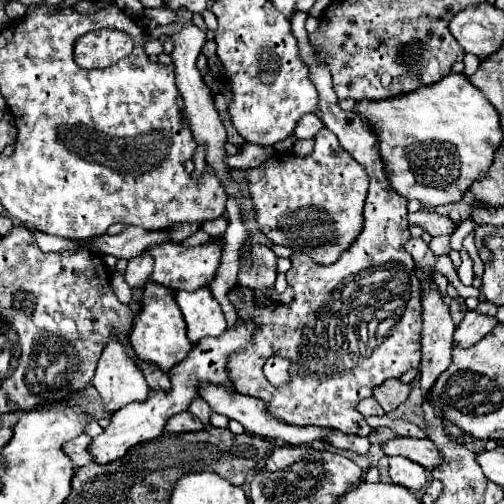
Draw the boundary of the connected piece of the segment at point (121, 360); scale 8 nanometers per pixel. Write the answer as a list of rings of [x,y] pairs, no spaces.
[[[119,330],[111,332],[111,338],[109,338],[107,346],[103,348],[97,372],[93,376],[93,384],[95,384],[95,388],[99,390],[99,394],[105,402],[105,410],[109,410],[109,412],[115,412],[129,402],[145,400],[145,394],[149,392],[149,386],[145,382],[145,376],[141,374],[141,368],[137,366],[137,360],[129,354],[129,342],[121,340]]]

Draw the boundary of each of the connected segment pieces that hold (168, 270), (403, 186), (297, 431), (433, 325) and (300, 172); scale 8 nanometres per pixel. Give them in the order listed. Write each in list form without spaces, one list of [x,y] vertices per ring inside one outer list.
[[[209,240],[207,244],[201,244],[201,246],[183,246],[175,242],[163,242],[157,246],[151,246],[149,252],[155,258],[155,270],[151,274],[151,280],[171,290],[197,290],[197,288],[209,286],[221,264],[221,242],[217,240]]]
[[[449,72],[441,82],[421,86],[421,90],[415,90],[413,94],[401,94],[401,98],[357,102],[355,112],[361,114],[361,118],[365,118],[379,136],[381,156],[387,164],[393,190],[407,200],[419,200],[423,206],[445,206],[459,202],[473,182],[485,178],[493,164],[493,154],[503,142],[499,112],[463,72]]]
[[[205,386],[205,390],[201,390],[201,398],[211,406],[213,412],[219,412],[231,420],[237,420],[239,424],[243,424],[243,428],[251,434],[259,434],[259,436],[267,436],[267,438],[279,438],[287,444],[293,446],[301,446],[307,442],[317,442],[323,440],[325,434],[331,432],[331,428],[323,428],[323,426],[295,426],[295,424],[287,424],[281,418],[275,418],[263,400],[253,398],[253,396],[243,396],[235,390],[221,390],[221,386]]]
[[[435,288],[427,290],[421,298],[421,364],[419,364],[419,384],[425,394],[429,386],[439,378],[443,370],[447,370],[451,362],[453,348],[453,332],[455,324],[449,316],[449,306],[445,304],[445,296]]]
[[[323,128],[315,136],[315,150],[307,156],[295,156],[293,152],[277,152],[275,156],[267,158],[259,168],[245,170],[249,182],[249,196],[255,208],[257,228],[275,244],[287,246],[293,252],[303,252],[311,256],[317,264],[333,264],[339,256],[355,242],[355,238],[363,230],[363,204],[369,188],[367,174],[361,164],[349,156],[337,136]]]

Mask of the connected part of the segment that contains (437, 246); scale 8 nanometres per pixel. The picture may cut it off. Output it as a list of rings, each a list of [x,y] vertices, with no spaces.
[[[447,234],[447,236],[437,236],[437,238],[433,238],[433,240],[429,242],[429,246],[431,246],[431,250],[433,250],[437,256],[449,254],[449,252],[451,252],[451,246],[449,246],[449,234]]]

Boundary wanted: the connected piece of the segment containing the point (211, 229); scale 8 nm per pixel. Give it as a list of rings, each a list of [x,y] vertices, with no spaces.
[[[217,218],[217,220],[203,222],[203,226],[201,226],[201,228],[203,228],[209,236],[213,236],[213,238],[221,238],[221,236],[225,234],[227,226],[229,226],[229,220],[225,220],[225,218]]]

